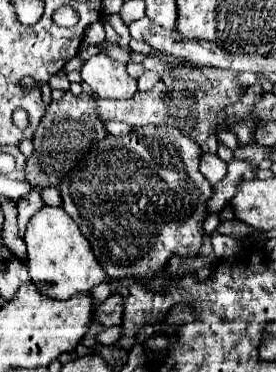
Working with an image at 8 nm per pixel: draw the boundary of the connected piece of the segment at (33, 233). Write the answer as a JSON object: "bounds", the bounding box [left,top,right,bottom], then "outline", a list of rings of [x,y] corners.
{"bounds":[25,207,109,299],"outline":[[[41,207],[39,213],[35,213],[27,223],[25,243],[29,251],[29,275],[35,283],[39,283],[39,289],[47,291],[51,297],[69,299],[77,293],[91,291],[103,281],[109,281],[99,267],[89,241],[61,207]]]}

